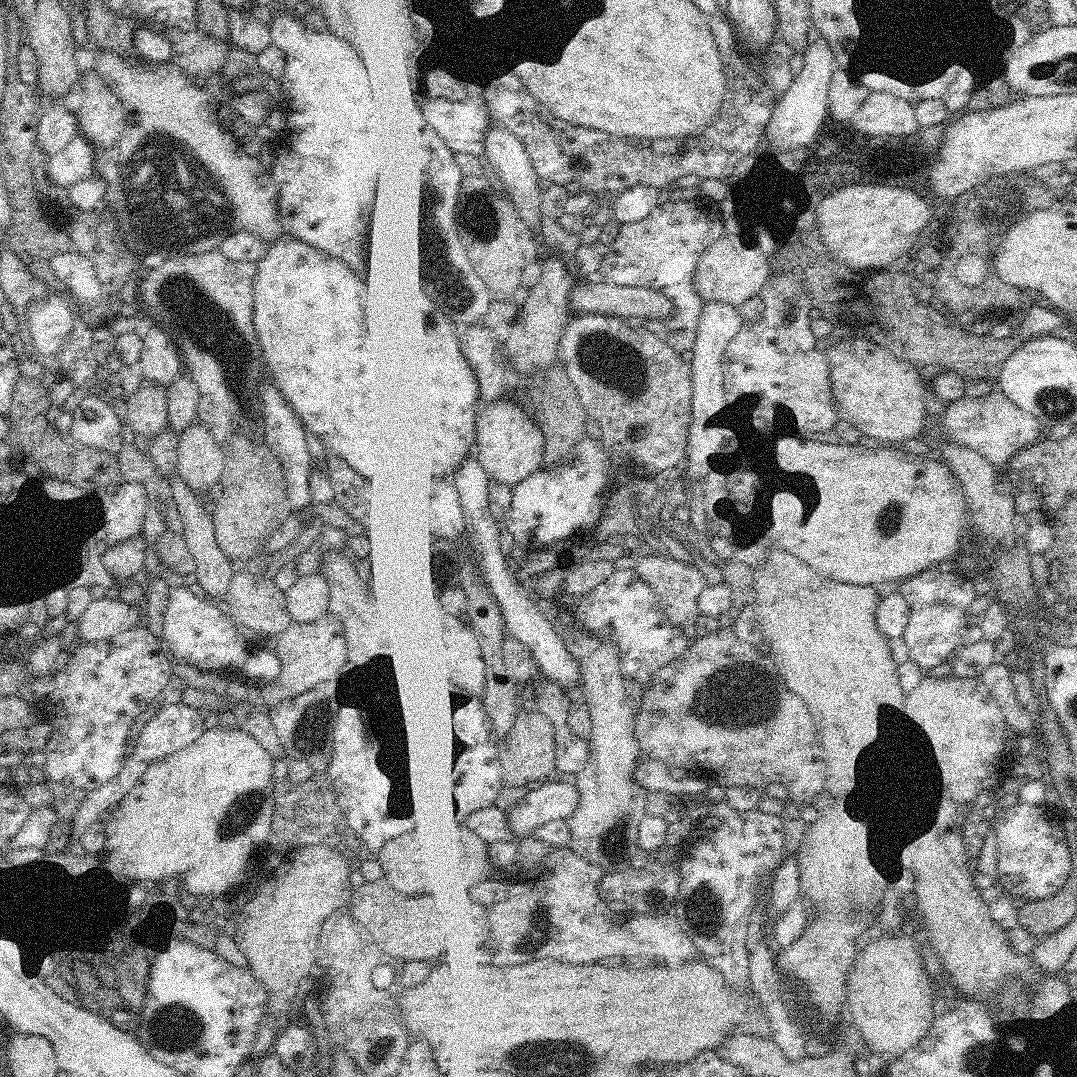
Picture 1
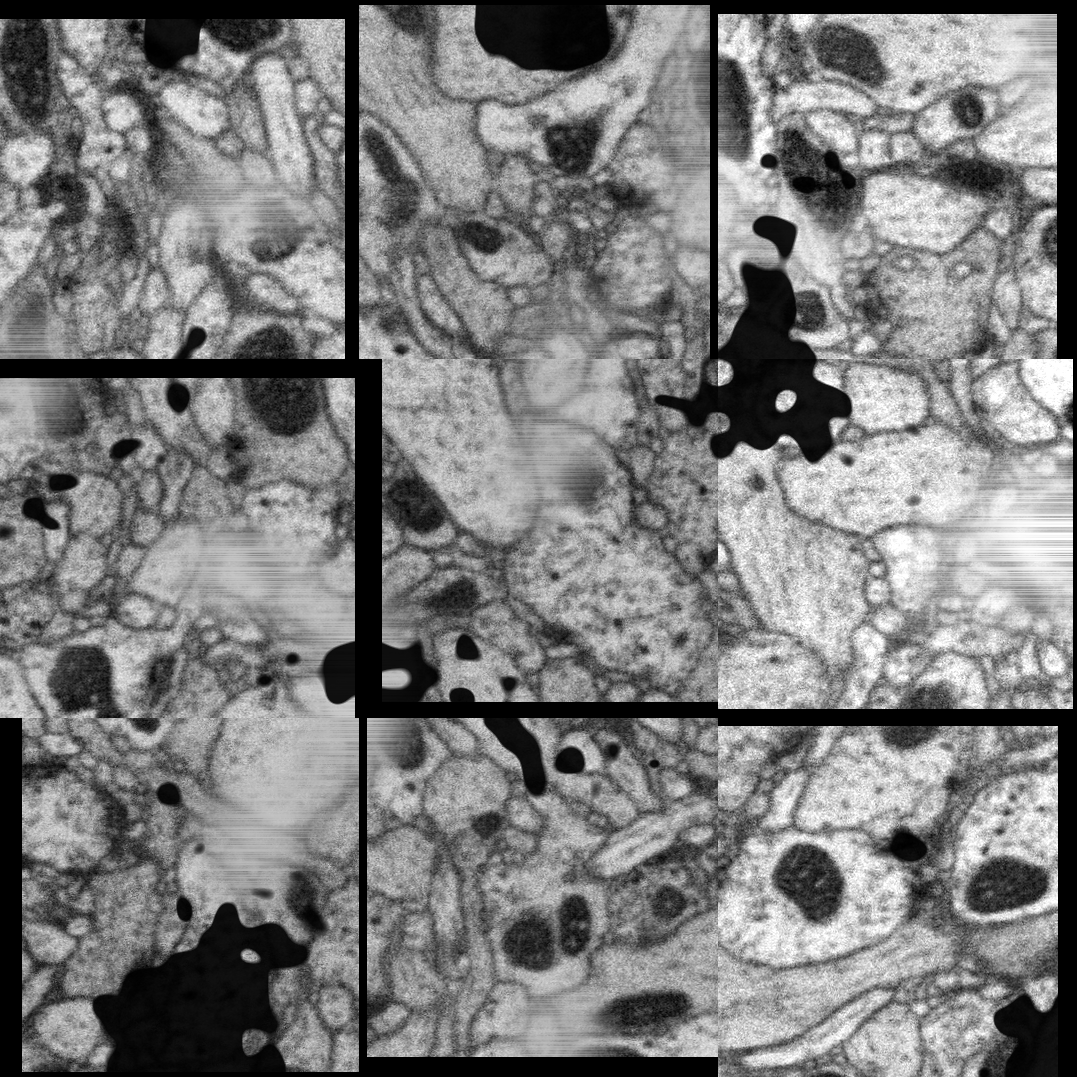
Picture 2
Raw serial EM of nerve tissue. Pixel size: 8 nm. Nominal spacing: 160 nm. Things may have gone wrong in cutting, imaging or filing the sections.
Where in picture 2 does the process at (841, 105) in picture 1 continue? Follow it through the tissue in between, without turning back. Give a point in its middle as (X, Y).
(800, 97)

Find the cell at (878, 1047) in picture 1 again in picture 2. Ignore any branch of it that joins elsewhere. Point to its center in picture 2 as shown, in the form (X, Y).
(888, 1049)

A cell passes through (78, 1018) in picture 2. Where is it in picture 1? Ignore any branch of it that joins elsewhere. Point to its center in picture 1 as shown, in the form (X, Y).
(32, 1058)

